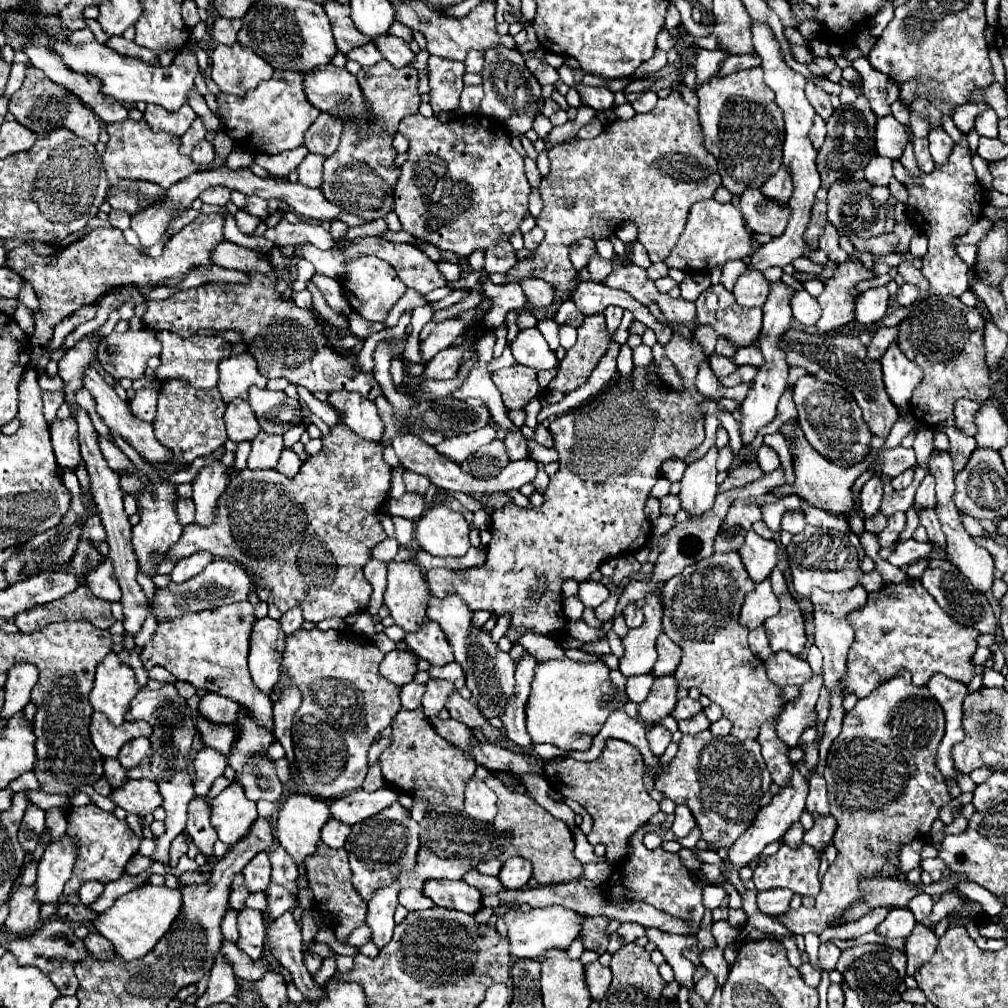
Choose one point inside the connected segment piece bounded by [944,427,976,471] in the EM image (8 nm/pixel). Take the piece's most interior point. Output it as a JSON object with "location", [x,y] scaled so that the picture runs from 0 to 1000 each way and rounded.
{"location":[953,443]}

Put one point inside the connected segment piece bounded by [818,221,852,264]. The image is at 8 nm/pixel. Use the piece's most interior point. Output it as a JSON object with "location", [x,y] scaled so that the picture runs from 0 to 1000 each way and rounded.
{"location":[822,240]}

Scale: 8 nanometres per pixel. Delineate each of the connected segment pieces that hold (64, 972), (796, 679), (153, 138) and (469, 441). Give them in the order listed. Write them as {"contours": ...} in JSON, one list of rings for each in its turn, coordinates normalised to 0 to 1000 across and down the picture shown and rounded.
{"contours":[[[[60,912],[46,914],[34,928],[8,934],[8,943],[16,947],[16,953],[20,957],[34,957],[42,961],[52,971],[60,987],[75,987],[77,973],[73,967],[73,955],[67,953],[67,949],[87,949],[87,941],[83,941],[81,932],[73,928],[73,920],[67,914],[60,914]]],[[[772,646],[764,650],[764,654],[758,656],[758,660],[760,660],[762,674],[772,682],[780,682],[780,680],[794,682],[806,672],[804,660],[798,654],[784,650],[782,646]]],[[[127,116],[123,120],[105,124],[105,130],[107,130],[109,138],[105,142],[105,150],[103,150],[101,158],[103,158],[103,168],[105,168],[109,184],[115,184],[119,178],[131,178],[131,180],[141,178],[141,180],[155,182],[161,188],[167,188],[175,180],[187,176],[198,168],[196,164],[190,162],[188,156],[179,154],[177,136],[167,136],[167,132],[151,132],[151,128],[147,126],[147,122],[143,118],[133,120]]],[[[482,422],[470,430],[462,430],[462,432],[452,432],[446,434],[442,438],[438,438],[437,441],[433,441],[433,445],[444,453],[450,459],[458,459],[462,457],[470,447],[474,447],[478,441],[486,439],[492,434],[492,426],[488,422]]]]}

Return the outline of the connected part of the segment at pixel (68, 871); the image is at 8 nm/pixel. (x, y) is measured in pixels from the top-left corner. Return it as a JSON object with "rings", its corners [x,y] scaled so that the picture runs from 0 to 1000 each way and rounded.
{"rings":[[[67,828],[48,838],[40,856],[38,856],[38,872],[36,872],[36,894],[40,898],[56,896],[62,888],[63,876],[71,868],[75,852],[75,834]]]}

